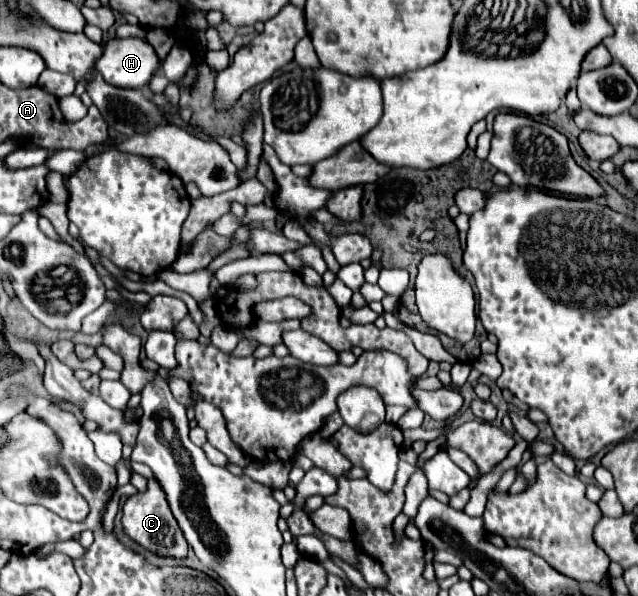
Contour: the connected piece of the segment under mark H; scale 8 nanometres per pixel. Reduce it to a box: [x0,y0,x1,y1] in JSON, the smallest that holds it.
[94,37,160,89]

